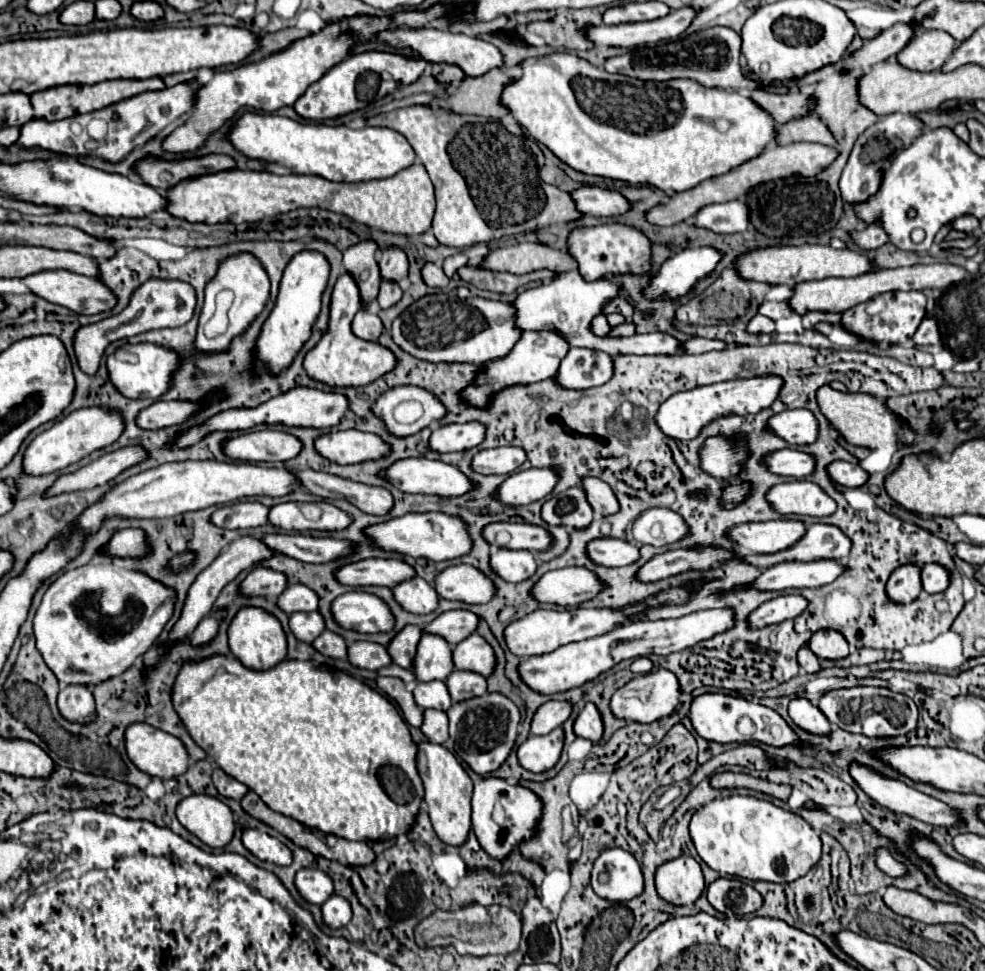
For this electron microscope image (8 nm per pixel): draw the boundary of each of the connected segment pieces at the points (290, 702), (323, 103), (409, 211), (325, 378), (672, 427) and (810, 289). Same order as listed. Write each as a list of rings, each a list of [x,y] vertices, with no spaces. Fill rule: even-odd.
[[[212,656],[210,660],[198,660],[198,662],[186,662],[176,678],[174,684],[174,708],[178,708],[178,716],[182,716],[182,722],[186,724],[190,736],[194,738],[194,742],[204,748],[208,754],[212,754],[216,758],[216,764],[230,774],[232,778],[236,778],[238,782],[246,784],[250,790],[254,790],[274,812],[280,812],[284,816],[290,816],[302,824],[306,824],[308,828],[326,832],[326,834],[334,834],[346,840],[362,840],[362,842],[380,842],[380,840],[390,840],[396,838],[400,834],[406,834],[414,822],[416,816],[420,812],[420,802],[424,798],[424,790],[422,790],[422,782],[416,770],[416,744],[410,738],[410,730],[408,724],[402,720],[402,716],[398,714],[398,710],[376,690],[372,690],[370,686],[366,686],[360,680],[354,680],[352,676],[344,674],[344,672],[334,672],[334,670],[326,670],[322,666],[316,666],[312,662],[300,662],[300,660],[282,660],[276,668],[264,670],[264,672],[254,672],[246,666],[242,666],[236,658],[226,658],[226,656]],[[384,766],[396,766],[400,770],[406,772],[408,778],[412,778],[412,784],[416,788],[416,796],[410,804],[394,804],[378,778],[380,768]]]
[[[362,52],[362,54],[352,54],[346,58],[342,64],[336,64],[330,68],[318,82],[314,82],[294,104],[296,112],[306,118],[306,120],[326,120],[326,118],[336,118],[354,110],[360,110],[372,102],[374,96],[378,94],[378,100],[384,98],[388,92],[394,92],[400,84],[412,84],[420,78],[420,74],[426,68],[426,60],[420,56],[408,58],[396,52]]]
[[[412,164],[402,172],[382,178],[368,180],[358,184],[330,182],[322,176],[300,176],[300,174],[274,174],[268,170],[222,170],[214,174],[194,176],[180,180],[176,186],[166,190],[166,212],[174,218],[186,222],[218,224],[232,222],[230,216],[236,216],[240,222],[260,222],[262,218],[272,218],[282,212],[296,208],[324,208],[338,214],[344,214],[360,224],[374,226],[392,234],[424,234],[428,232],[434,216],[434,188],[430,184],[428,172],[422,164]]]
[[[348,272],[340,274],[334,286],[334,292],[332,292],[328,332],[304,358],[304,368],[312,380],[324,382],[328,386],[338,386],[338,388],[348,388],[348,386],[358,388],[358,386],[366,386],[374,382],[376,378],[390,372],[390,368],[394,368],[394,354],[388,348],[382,348],[378,342],[358,340],[350,332],[350,320],[360,310],[360,304],[362,304],[360,290],[352,274]]]
[[[768,374],[768,376],[738,378],[738,380],[728,380],[728,382],[718,382],[718,384],[678,392],[660,404],[660,408],[654,416],[654,422],[666,436],[670,436],[674,440],[694,440],[694,438],[698,438],[698,434],[704,426],[708,426],[710,422],[714,422],[722,416],[730,416],[730,414],[744,416],[744,414],[756,414],[760,410],[770,408],[778,396],[782,384],[784,384],[784,380],[780,376]]]
[[[914,264],[908,268],[884,268],[884,270],[870,270],[854,278],[824,278],[824,280],[812,280],[812,282],[800,282],[794,286],[792,296],[788,300],[788,306],[798,316],[804,316],[808,312],[844,312],[860,302],[870,300],[876,294],[890,292],[890,290],[926,290],[926,288],[938,288],[946,290],[950,284],[956,284],[964,280],[968,272],[954,264]]]

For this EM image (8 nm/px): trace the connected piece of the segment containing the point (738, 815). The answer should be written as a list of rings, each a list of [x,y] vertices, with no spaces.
[[[728,796],[698,808],[690,822],[690,836],[698,856],[716,872],[766,882],[794,882],[822,856],[818,832],[798,814],[782,810],[768,800]]]

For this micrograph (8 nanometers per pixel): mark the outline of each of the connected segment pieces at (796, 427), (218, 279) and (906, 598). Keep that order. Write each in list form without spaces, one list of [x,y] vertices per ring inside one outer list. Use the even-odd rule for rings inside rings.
[[[784,410],[768,420],[768,428],[788,444],[812,444],[818,436],[818,422],[812,412]]]
[[[240,252],[240,254],[232,254],[226,260],[222,260],[218,264],[218,270],[216,270],[214,278],[206,284],[206,290],[204,290],[204,308],[202,308],[202,314],[200,314],[198,336],[196,336],[196,342],[194,342],[196,350],[198,352],[222,352],[222,350],[226,350],[228,344],[230,344],[230,340],[234,336],[238,336],[238,332],[244,332],[250,326],[250,322],[264,310],[266,300],[268,300],[268,294],[270,294],[270,278],[268,278],[262,262],[254,254]],[[226,288],[234,292],[234,302],[232,302],[232,308],[228,312],[230,326],[228,326],[228,330],[224,334],[220,334],[216,338],[206,338],[202,330],[204,330],[204,324],[212,318],[212,314],[216,310],[214,308],[214,298],[216,298],[216,294],[220,290],[226,290]]]
[[[906,564],[902,568],[896,568],[886,584],[886,594],[896,604],[908,604],[918,598],[922,592],[922,582],[918,576],[920,568]]]

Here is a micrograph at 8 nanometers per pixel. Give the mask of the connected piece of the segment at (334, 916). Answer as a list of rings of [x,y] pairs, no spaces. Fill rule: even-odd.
[[[332,894],[324,904],[322,904],[322,920],[330,926],[330,928],[342,928],[350,922],[352,918],[352,910],[346,898]]]

